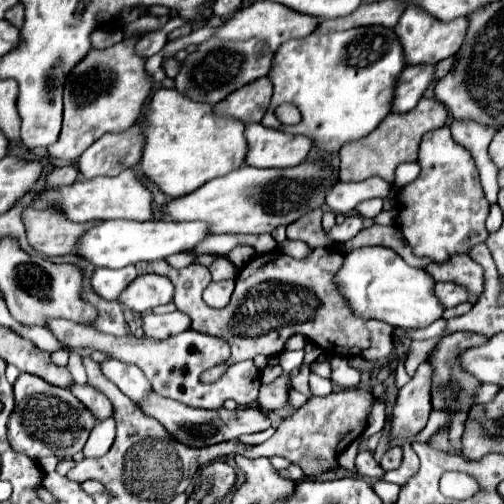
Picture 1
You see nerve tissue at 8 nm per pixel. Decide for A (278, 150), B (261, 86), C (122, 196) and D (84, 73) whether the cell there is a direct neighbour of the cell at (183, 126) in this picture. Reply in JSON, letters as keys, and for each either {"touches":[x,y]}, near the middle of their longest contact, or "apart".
{"A":{"touches":[246,144]},"B":{"touches":[228,115]},"C":{"touches":[143,177]},"D":{"touches":[144,109]}}

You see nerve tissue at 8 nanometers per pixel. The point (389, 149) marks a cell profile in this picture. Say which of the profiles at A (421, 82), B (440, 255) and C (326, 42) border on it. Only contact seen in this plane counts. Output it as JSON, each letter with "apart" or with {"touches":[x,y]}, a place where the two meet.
{"A":{"touches":[410,109]},"B":{"touches":[423,136]},"C":{"touches":[364,136]}}

